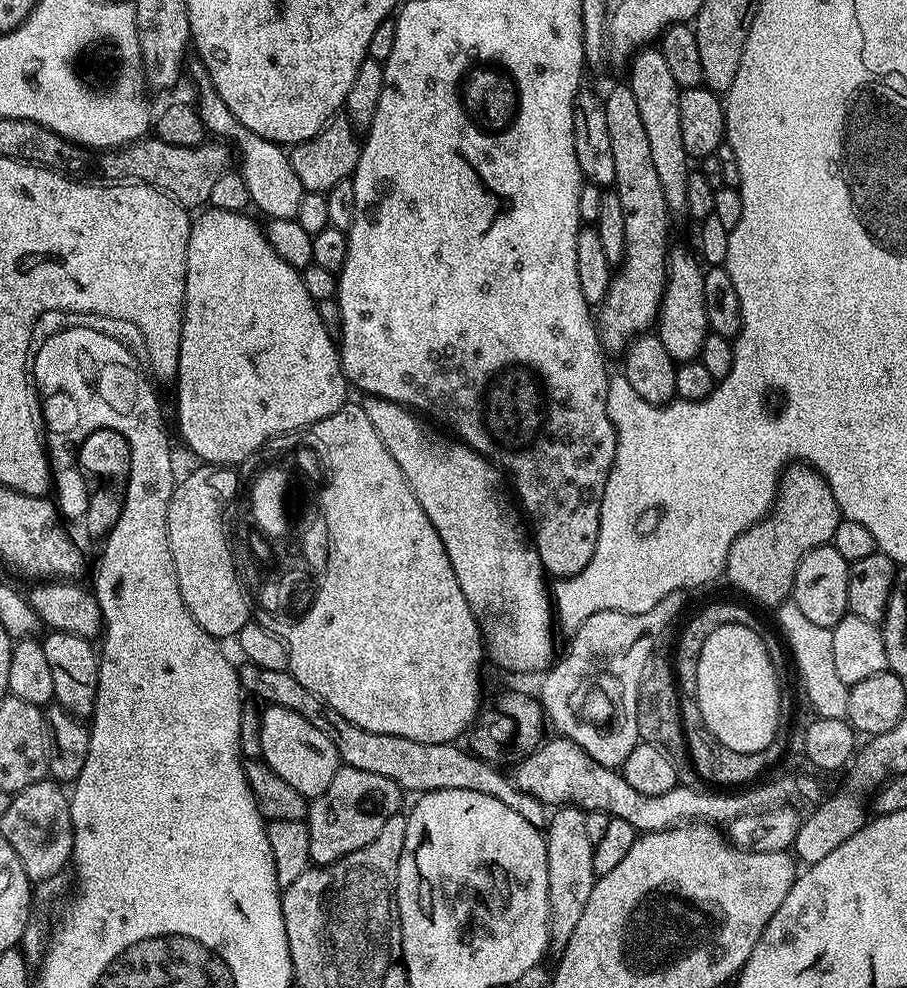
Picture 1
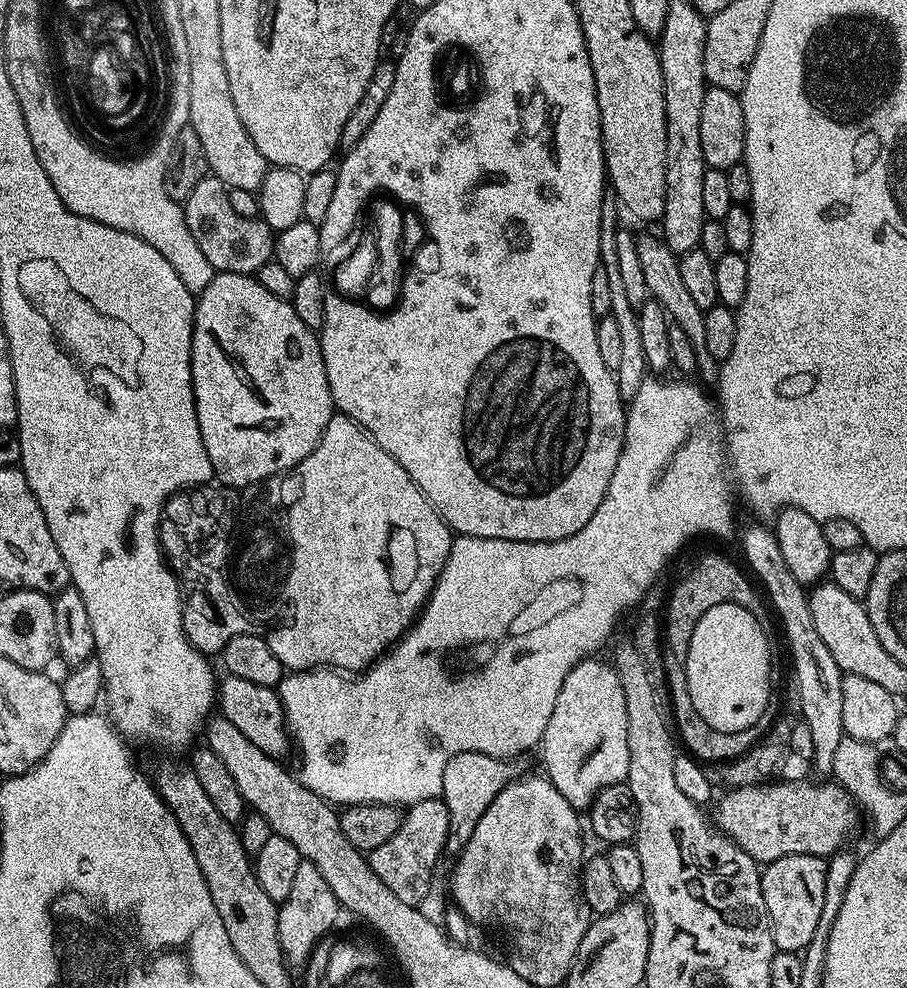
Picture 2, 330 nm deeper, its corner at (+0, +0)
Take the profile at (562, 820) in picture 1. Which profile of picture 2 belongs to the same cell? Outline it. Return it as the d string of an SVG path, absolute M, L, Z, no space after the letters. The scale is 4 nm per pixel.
M558 690L554 714L546 722L542 749L548 767L546 779L575 810L588 810L606 786L628 779L630 746L626 742L626 698L621 700L578 700L578 694Z

